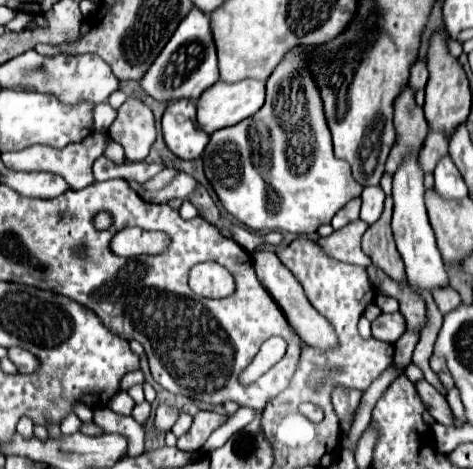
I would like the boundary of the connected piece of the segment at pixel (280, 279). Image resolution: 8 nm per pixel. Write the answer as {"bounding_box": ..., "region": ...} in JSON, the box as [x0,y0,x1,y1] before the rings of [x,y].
{"bounding_box":[252,251,338,351],"region":[[[256,251],[252,255],[252,261],[254,261],[254,269],[256,269],[256,275],[258,275],[260,283],[266,287],[266,291],[270,293],[270,297],[278,303],[278,307],[282,309],[282,313],[286,315],[286,319],[292,325],[296,325],[300,337],[304,337],[304,341],[310,347],[318,347],[318,349],[324,349],[324,351],[336,349],[338,337],[334,333],[334,327],[328,321],[324,321],[324,317],[320,313],[316,313],[316,309],[306,299],[302,285],[294,279],[294,275],[290,273],[290,269],[278,259],[278,255],[270,253],[270,251]]]}

